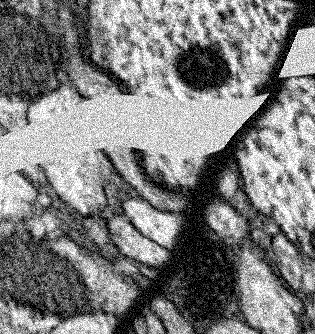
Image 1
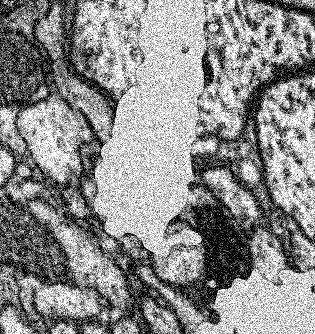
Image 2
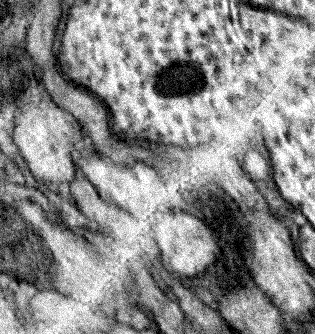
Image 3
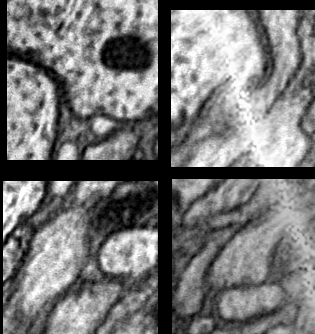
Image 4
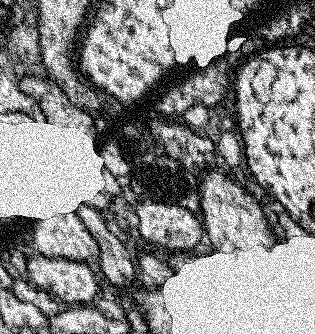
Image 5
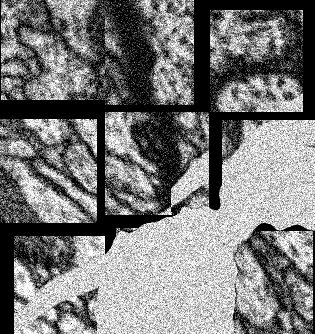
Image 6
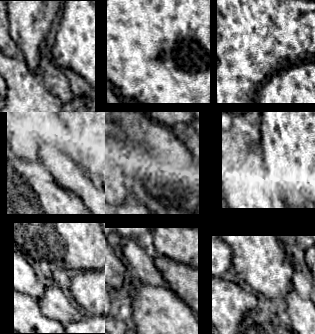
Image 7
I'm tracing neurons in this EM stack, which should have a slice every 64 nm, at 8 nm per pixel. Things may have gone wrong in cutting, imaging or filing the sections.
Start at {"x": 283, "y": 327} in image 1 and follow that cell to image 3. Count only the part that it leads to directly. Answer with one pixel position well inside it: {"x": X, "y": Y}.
{"x": 278, "y": 271}

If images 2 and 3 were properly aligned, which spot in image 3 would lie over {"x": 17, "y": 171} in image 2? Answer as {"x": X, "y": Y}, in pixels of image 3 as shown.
{"x": 9, "y": 178}

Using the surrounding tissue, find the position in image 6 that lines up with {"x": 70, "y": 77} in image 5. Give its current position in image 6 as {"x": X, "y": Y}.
{"x": 84, "y": 37}

